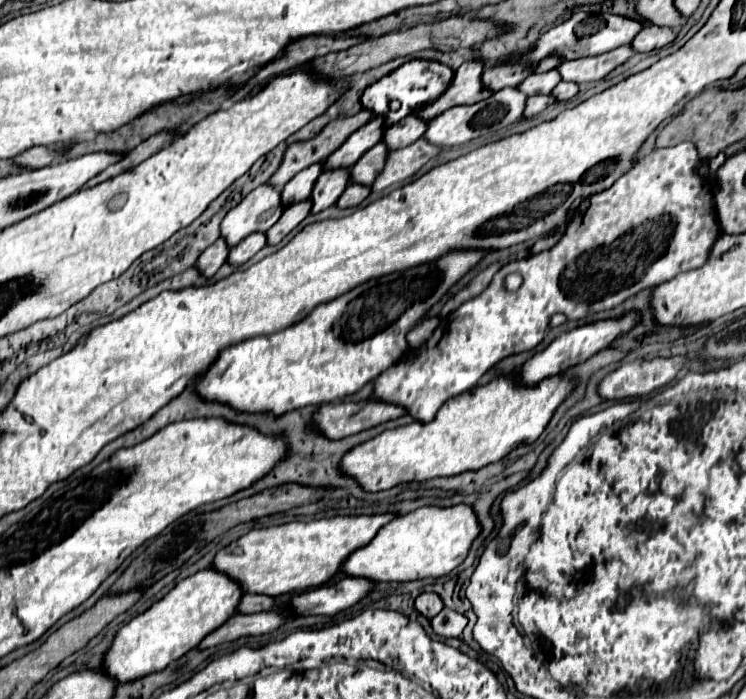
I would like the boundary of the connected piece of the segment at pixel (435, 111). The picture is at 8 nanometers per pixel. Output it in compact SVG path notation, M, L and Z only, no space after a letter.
M480 59L462 63L454 75L454 81L450 83L450 89L446 89L446 93L442 93L442 97L438 97L438 101L424 107L418 115L422 119L434 119L450 107L472 105L482 99L488 99L492 95L492 91L482 85L482 67L484 65Z

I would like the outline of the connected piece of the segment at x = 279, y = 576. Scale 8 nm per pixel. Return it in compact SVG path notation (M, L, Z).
M358 515L358 517L332 517L308 523L284 523L266 529L254 529L248 535L232 541L220 549L212 561L212 569L238 581L242 593L258 593L278 597L284 593L300 593L324 585L340 563L354 551L364 547L380 527L390 523L394 515Z

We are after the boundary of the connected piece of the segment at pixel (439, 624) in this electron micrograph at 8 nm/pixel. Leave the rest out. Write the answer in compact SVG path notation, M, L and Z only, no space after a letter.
M444 607L434 619L432 619L432 629L434 633L442 635L442 637L460 637L464 627L466 627L468 619L460 613L456 613L454 609Z

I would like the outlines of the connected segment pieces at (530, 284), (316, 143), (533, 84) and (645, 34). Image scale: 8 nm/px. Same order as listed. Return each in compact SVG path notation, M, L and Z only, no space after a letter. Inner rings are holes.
M692 143L658 149L638 159L610 189L600 191L580 203L558 245L502 267L480 295L468 299L464 305L442 319L438 337L432 335L424 345L412 349L408 357L404 357L404 363L400 359L384 373L380 373L374 381L372 397L384 403L402 405L414 419L430 423L436 411L450 397L462 395L476 387L478 379L498 361L534 349L544 339L550 317L554 313L564 313L568 319L578 321L588 315L612 309L638 291L666 283L682 271L702 267L706 263L710 245L720 235L720 229L714 215L710 183L698 171L700 162L698 150ZM510 273L522 275L522 285L516 291L508 291L504 287L504 279Z
M362 109L360 113L352 115L352 117L342 117L342 119L334 119L330 121L316 139L304 141L304 143L294 143L286 149L284 153L284 161L280 165L280 169L274 173L274 177L270 179L272 185L276 187L284 187L296 173L300 173L302 169L314 165L314 163L322 163L324 159L328 159L358 127L366 125L372 119L372 111L370 109Z
M552 69L552 71L540 73L540 75L536 73L536 75L526 77L526 79L518 85L518 89L520 89L522 93L526 93L528 97L530 97L530 95L550 95L552 89L554 89L560 81L562 81L562 77L560 77L558 69Z
M646 25L638 37L634 37L632 47L640 53L650 53L654 49L660 49L676 39L676 31L672 27L658 27L658 25Z

